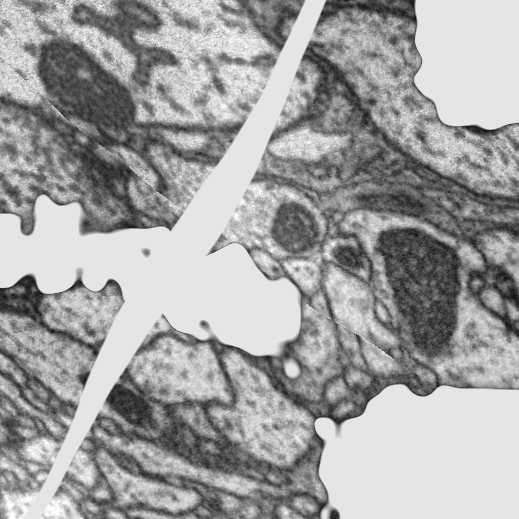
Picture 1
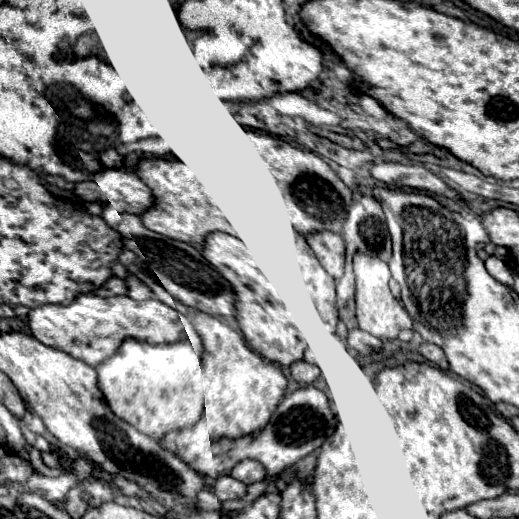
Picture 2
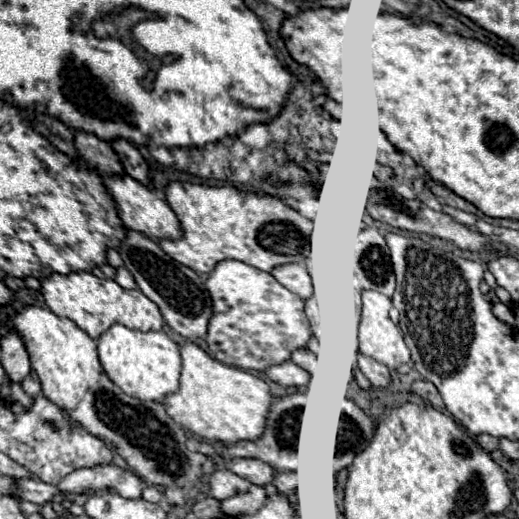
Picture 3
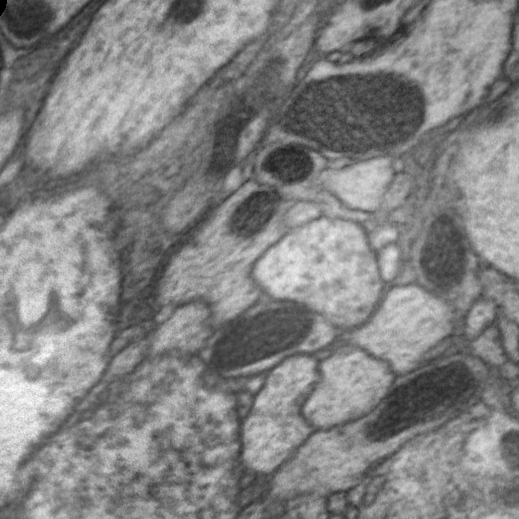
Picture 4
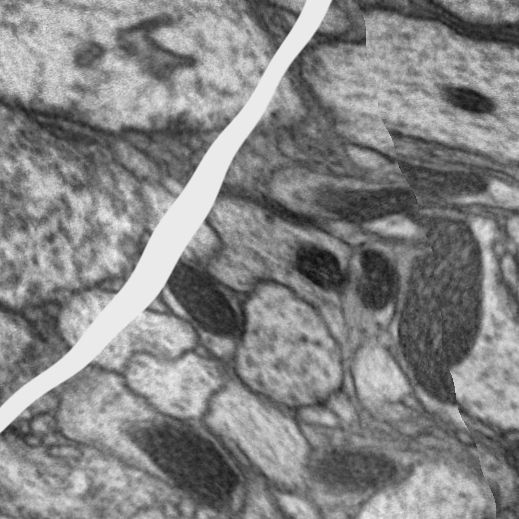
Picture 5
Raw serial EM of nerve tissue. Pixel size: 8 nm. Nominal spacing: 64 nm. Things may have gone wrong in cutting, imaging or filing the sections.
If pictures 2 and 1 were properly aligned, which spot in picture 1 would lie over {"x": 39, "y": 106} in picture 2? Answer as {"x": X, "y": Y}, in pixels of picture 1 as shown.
{"x": 28, "y": 33}

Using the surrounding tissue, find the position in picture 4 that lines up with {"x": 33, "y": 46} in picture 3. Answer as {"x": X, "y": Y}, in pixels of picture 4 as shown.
{"x": 13, "y": 399}

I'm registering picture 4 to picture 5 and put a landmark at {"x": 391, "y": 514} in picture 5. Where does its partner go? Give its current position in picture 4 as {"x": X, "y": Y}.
{"x": 495, "y": 227}

